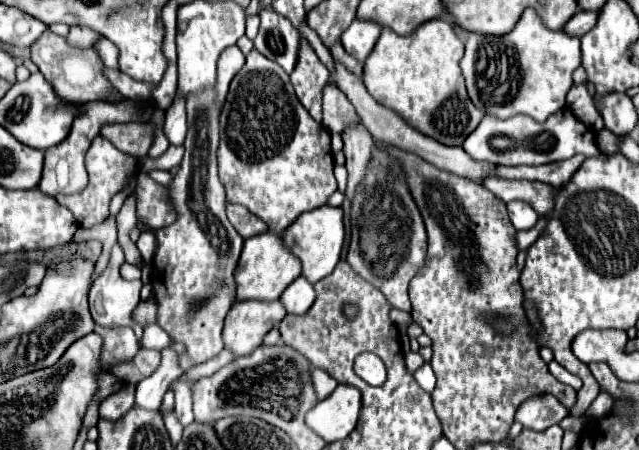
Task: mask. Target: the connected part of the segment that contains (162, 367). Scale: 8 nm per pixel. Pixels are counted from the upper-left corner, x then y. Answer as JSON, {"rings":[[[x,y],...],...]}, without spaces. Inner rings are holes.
{"rings":[[[163,350],[161,356],[163,358],[161,358],[159,368],[151,376],[147,376],[145,380],[141,380],[137,384],[135,406],[139,406],[139,408],[159,410],[161,400],[163,400],[169,384],[175,382],[183,374],[183,370],[179,370],[175,350]]]}

